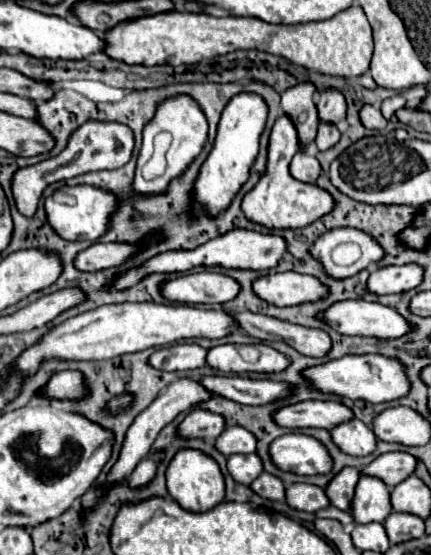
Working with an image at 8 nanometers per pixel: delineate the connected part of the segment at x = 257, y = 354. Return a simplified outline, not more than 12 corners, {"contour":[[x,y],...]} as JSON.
{"contour":[[220,344],[206,364],[222,374],[282,372],[266,344]]}

